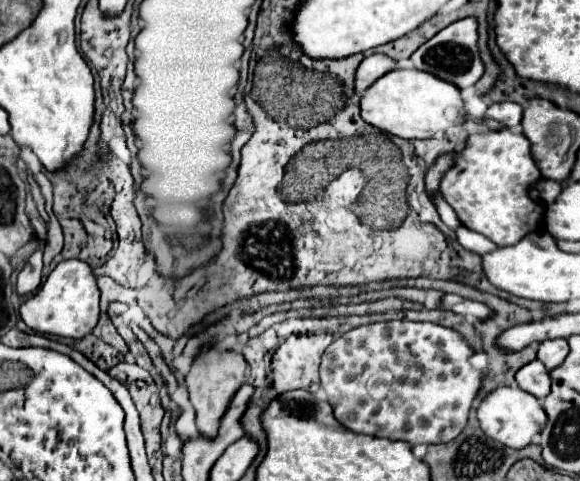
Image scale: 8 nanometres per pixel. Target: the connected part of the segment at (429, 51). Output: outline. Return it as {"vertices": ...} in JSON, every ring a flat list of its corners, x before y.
{"vertices":[[465,17,461,21,455,21,455,23,447,25,441,33,437,33,429,41,425,41,413,53,411,59,413,59,417,69,429,71,429,73,433,73,441,79,447,79,447,81,455,83,457,87,465,89,469,85,475,85,481,79,483,71,485,71,485,65,483,65,481,55,479,55,477,41,479,41,479,23,473,17]]}

